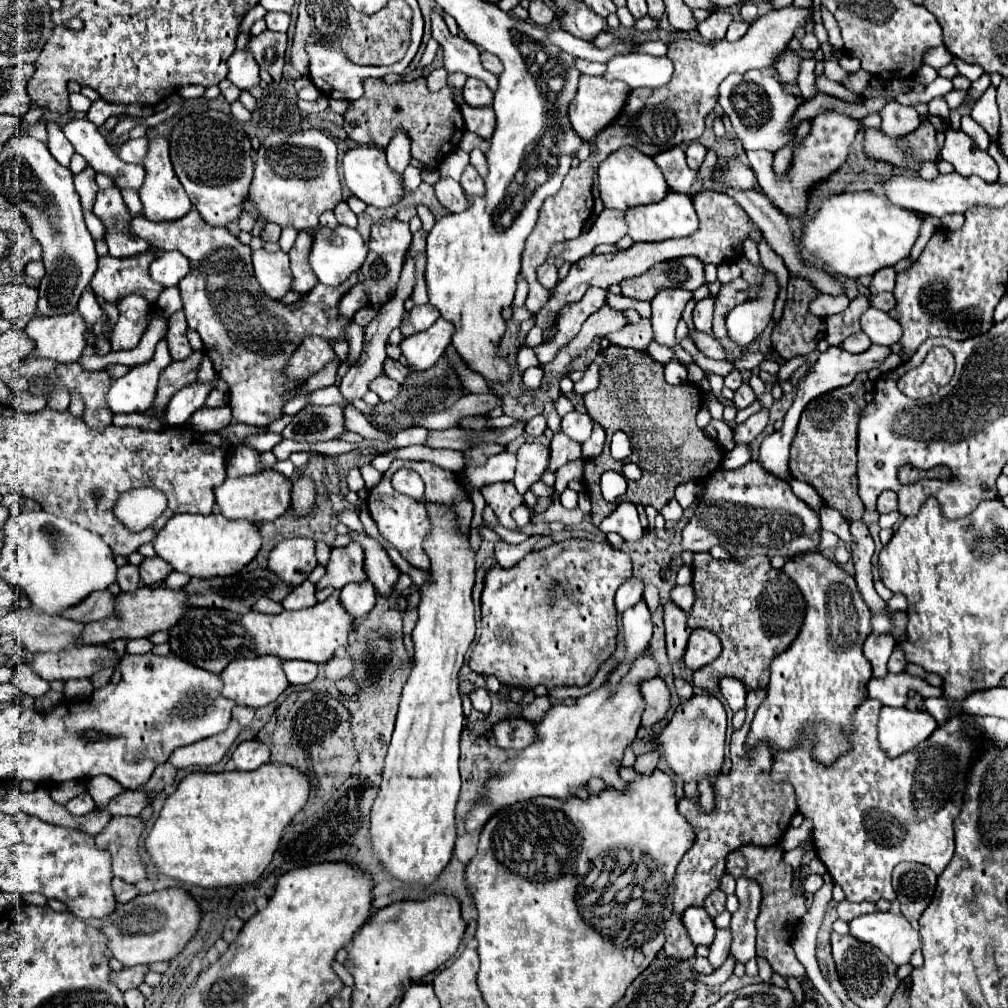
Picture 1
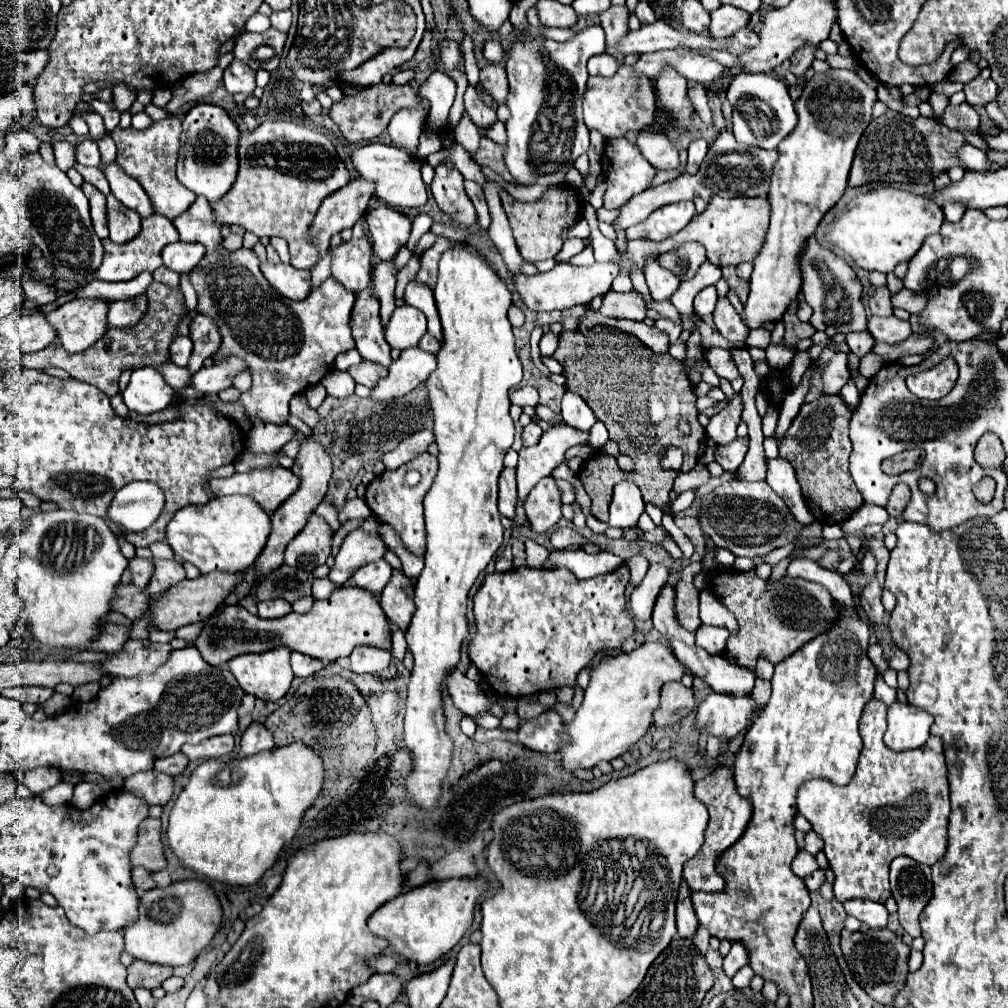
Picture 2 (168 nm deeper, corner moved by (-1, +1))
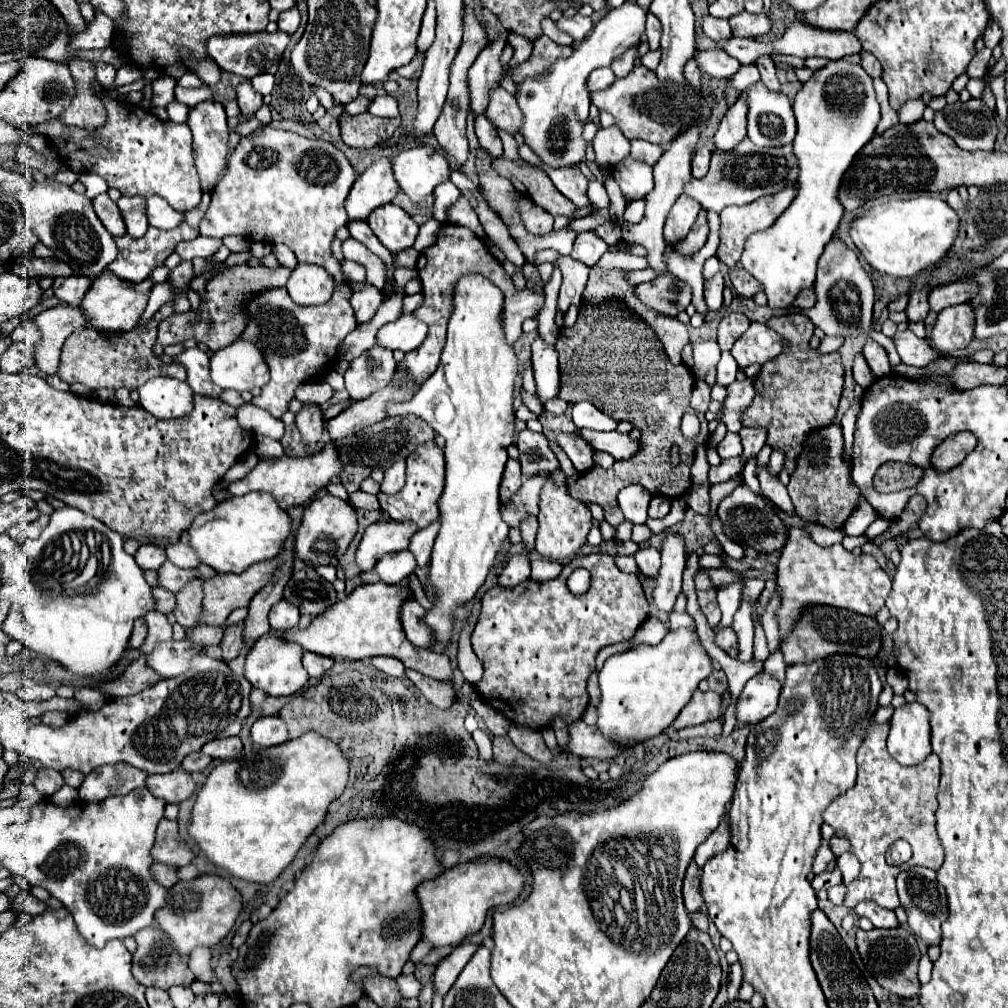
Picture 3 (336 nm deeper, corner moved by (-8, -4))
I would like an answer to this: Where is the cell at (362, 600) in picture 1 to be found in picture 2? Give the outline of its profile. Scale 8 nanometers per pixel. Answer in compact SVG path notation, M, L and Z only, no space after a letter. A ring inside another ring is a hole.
M381 558L373 564L367 564L365 568L359 568L353 576L351 576L351 584L357 586L357 588L363 588L375 596L381 594L381 590L385 588L385 584L389 582L389 576L391 576L391 566Z

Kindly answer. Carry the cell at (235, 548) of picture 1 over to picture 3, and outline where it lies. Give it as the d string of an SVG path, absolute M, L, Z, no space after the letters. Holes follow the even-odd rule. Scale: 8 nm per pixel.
M252 491L242 497L228 497L212 511L196 517L188 529L188 537L202 563L214 567L218 573L242 573L254 563L276 557L290 535L290 529L292 521L276 499L270 493Z

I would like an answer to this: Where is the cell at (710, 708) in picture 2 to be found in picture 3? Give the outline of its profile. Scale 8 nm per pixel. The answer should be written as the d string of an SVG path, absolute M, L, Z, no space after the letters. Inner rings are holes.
M758 673L754 675L736 705L736 715L740 723L760 723L760 719L766 719L768 715L772 715L772 711L776 711L778 705L778 695L780 695L782 685L778 683L776 677L772 677L770 673Z

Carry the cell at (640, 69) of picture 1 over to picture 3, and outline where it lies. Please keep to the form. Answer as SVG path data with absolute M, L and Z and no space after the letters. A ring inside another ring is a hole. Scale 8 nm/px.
M710 49L710 51L700 51L698 57L698 67L702 71L706 71L708 75L716 77L716 79L728 79L732 77L738 69L740 69L740 63L738 59L730 57L726 51L722 49Z

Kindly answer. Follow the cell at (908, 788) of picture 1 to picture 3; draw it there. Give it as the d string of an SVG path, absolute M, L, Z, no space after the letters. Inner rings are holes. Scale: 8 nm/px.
M870 721L868 729L866 729L866 737L858 749L858 781L852 789L848 789L840 799L836 799L826 811L824 811L824 821L828 825L832 825L834 829L844 829L846 831L846 839L850 841L850 853L854 853L860 863L862 863L862 871L858 875L858 879L854 883L848 885L848 893L844 899L846 907L854 907L860 901L874 901L884 909L896 909L900 907L900 899L896 899L896 877L900 871L912 867L912 865L922 865L928 869L940 869L942 859L944 859L944 849L940 845L940 839L936 835L936 819L934 813L938 809L938 781L940 781L940 759L932 753L922 765L916 767L904 767L898 761L894 761L886 749L886 737L888 737L888 729L890 725L884 723L874 723ZM896 839L906 839L912 845L912 859L908 863L902 863L898 867L890 867L884 859L888 847L896 841Z

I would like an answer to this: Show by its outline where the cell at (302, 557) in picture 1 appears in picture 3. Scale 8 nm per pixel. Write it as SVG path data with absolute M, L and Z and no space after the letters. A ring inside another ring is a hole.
M320 491L306 507L304 507L304 517L300 527L296 529L296 555L316 567L316 565L330 565L334 557L340 557L346 553L350 541L356 535L356 511L348 501L342 501L328 491Z

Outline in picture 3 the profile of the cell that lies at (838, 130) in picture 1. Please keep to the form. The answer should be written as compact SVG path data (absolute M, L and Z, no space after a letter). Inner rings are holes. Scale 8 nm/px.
M844 59L828 61L826 67L814 71L796 93L792 107L798 121L794 139L794 153L800 165L796 181L798 195L772 227L764 233L752 233L746 239L740 261L742 267L764 285L768 307L772 309L790 307L800 289L814 285L816 263L844 215L836 197L842 175L854 155L872 139L880 121L880 105L872 77L860 65Z

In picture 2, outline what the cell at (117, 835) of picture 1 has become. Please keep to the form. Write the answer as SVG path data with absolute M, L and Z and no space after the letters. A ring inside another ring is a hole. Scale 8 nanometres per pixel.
M145 818L139 824L137 832L137 842L133 850L129 852L131 866L143 866L149 872L159 872L167 866L165 856L163 856L163 844L161 844L161 820L155 818Z

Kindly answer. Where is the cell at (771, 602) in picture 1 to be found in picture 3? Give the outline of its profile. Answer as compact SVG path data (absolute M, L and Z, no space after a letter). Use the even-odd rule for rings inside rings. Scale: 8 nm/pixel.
M812 607L802 613L796 629L792 629L792 635L782 643L782 653L786 665L792 665L792 663L812 663L816 659L824 659L834 653L852 653L858 657L874 659L880 647L882 647L882 635L880 635L880 623L876 619L844 609Z

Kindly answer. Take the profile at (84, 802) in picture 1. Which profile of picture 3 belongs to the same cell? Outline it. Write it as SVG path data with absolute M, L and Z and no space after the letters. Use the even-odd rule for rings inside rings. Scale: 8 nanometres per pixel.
M114 763L114 765L102 765L98 769L92 769L82 785L78 787L82 801L104 801L112 795L126 795L136 787L142 787L148 773L140 771L128 763Z

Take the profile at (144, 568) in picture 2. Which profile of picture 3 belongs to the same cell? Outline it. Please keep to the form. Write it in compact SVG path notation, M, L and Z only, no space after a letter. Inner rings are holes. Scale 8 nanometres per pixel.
M166 561L166 563L158 569L158 573L160 573L160 585L162 585L164 589L174 591L174 593L182 591L182 589L188 585L188 581L200 579L200 571L198 571L198 569L178 569L178 567L176 567L174 563L170 563L170 561Z

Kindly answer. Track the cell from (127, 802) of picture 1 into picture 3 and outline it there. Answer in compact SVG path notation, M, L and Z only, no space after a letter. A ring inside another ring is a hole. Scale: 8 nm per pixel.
M184 769L164 775L148 775L146 787L154 797L164 799L166 803L182 803L196 791L196 783Z

